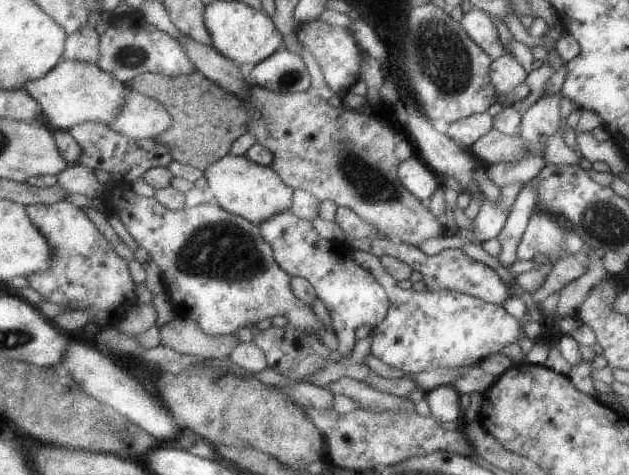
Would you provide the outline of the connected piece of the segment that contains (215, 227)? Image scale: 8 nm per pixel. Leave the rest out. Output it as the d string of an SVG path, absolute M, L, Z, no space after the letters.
M116 184L106 195L108 203L116 211L138 245L150 252L152 259L161 267L165 283L171 289L176 301L182 307L186 317L192 317L200 327L210 335L232 335L241 327L252 329L254 325L266 317L282 315L287 318L288 325L320 339L322 330L335 332L317 314L312 304L304 303L296 297L292 289L292 276L278 263L273 245L263 236L259 225L252 223L244 216L226 211L218 201L202 203L184 210L171 210L162 205L154 195L145 197L136 194L126 184Z

